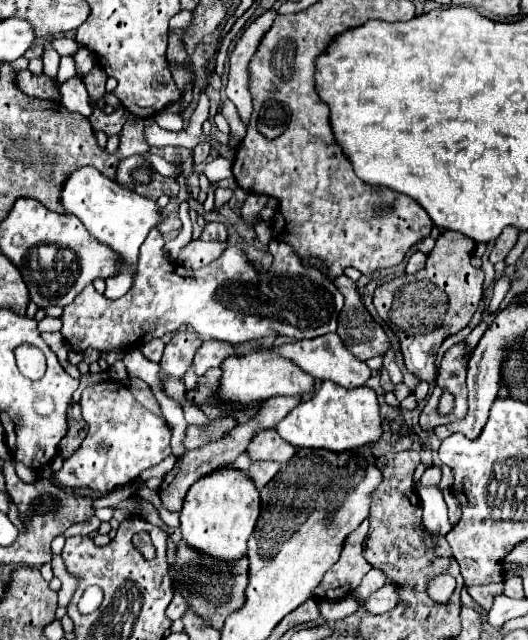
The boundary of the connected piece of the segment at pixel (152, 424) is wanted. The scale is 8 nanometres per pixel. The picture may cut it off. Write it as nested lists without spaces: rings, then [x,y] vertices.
[[[108,380],[84,388],[82,414],[88,422],[88,436],[56,474],[64,486],[88,486],[100,492],[112,492],[116,486],[138,480],[142,470],[170,456],[168,424],[154,418],[124,384]]]

